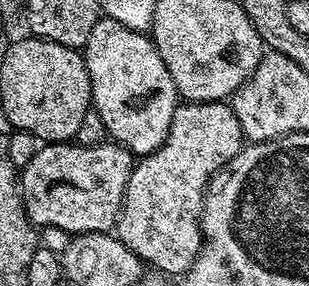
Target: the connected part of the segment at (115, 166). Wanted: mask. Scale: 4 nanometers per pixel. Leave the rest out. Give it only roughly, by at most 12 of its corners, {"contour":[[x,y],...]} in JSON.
{"contour":[[115,141],[41,146],[18,175],[37,228],[111,232],[134,166]]}

